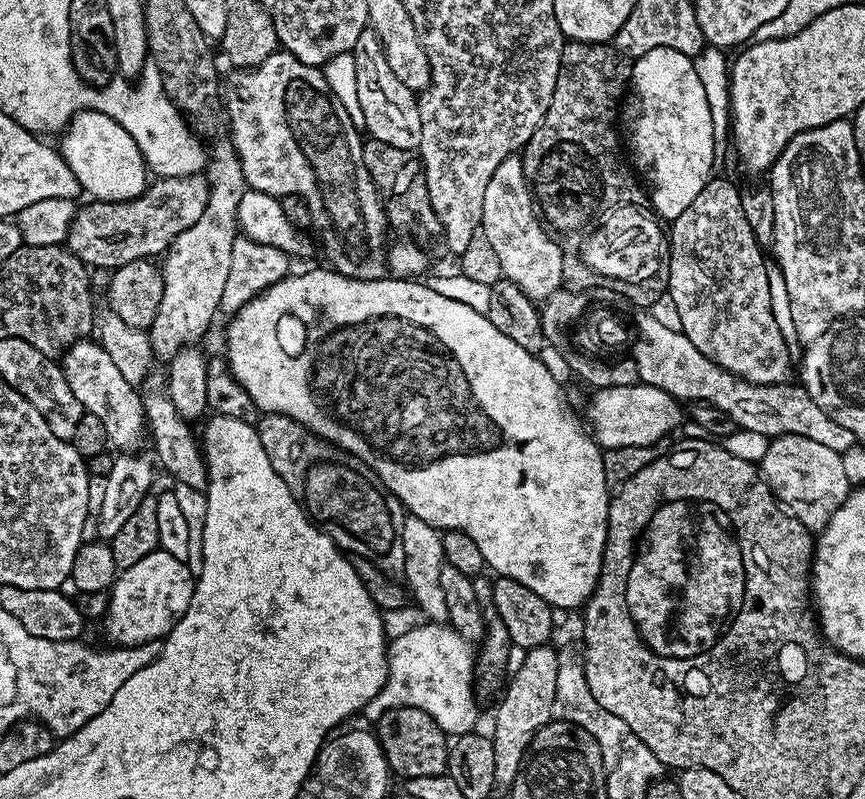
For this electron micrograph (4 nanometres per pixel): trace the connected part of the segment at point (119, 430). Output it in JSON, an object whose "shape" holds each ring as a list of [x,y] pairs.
{"shape":[[[85,338],[77,344],[69,344],[62,356],[64,377],[74,390],[74,398],[78,398],[85,412],[94,414],[94,418],[102,418],[102,426],[106,426],[108,443],[116,450],[135,449],[136,443],[146,436],[146,402],[139,396],[137,385],[126,382],[122,378],[122,370],[114,366],[110,354],[95,339]]]}

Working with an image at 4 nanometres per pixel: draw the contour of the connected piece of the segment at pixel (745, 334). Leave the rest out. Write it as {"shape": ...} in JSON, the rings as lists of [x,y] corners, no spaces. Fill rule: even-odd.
{"shape":[[[713,177],[708,180],[706,186],[698,192],[693,202],[686,206],[685,210],[679,214],[678,218],[671,221],[668,228],[668,245],[666,248],[666,256],[668,252],[668,261],[666,267],[668,269],[668,288],[667,295],[670,296],[671,301],[674,302],[675,310],[678,312],[679,318],[679,331],[684,336],[690,339],[702,354],[710,358],[720,368],[725,369],[735,376],[740,376],[751,384],[758,385],[772,385],[787,383],[790,379],[790,346],[782,338],[781,330],[778,329],[778,322],[774,320],[772,299],[770,298],[770,284],[769,284],[769,271],[770,266],[766,264],[766,260],[762,254],[764,252],[762,245],[754,238],[754,232],[750,227],[750,222],[746,219],[745,211],[742,210],[742,192],[737,189],[730,181]]]}

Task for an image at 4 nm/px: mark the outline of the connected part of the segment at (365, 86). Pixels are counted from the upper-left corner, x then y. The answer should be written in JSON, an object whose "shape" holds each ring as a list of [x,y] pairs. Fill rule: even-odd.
{"shape":[[[367,30],[362,33],[357,40],[354,55],[358,103],[365,119],[367,135],[407,152],[419,149],[422,142],[422,118],[417,93],[398,82],[397,75],[390,70],[390,63],[386,62],[384,48],[375,32]]]}

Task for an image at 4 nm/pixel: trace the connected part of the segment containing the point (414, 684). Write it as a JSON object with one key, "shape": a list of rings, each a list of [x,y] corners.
{"shape":[[[423,622],[417,628],[408,628],[401,636],[391,637],[388,644],[388,680],[382,686],[382,690],[378,693],[372,701],[368,703],[366,712],[369,717],[377,718],[383,715],[384,712],[390,711],[391,708],[398,707],[416,707],[418,710],[424,710],[426,714],[430,714],[434,722],[438,722],[438,726],[441,730],[447,734],[451,734],[453,737],[463,736],[465,732],[471,732],[477,727],[476,724],[476,696],[472,693],[472,680],[474,684],[474,677],[478,672],[478,660],[474,655],[473,645],[469,644],[467,640],[463,640],[460,635],[451,628],[451,626],[445,626],[440,622]]]}

